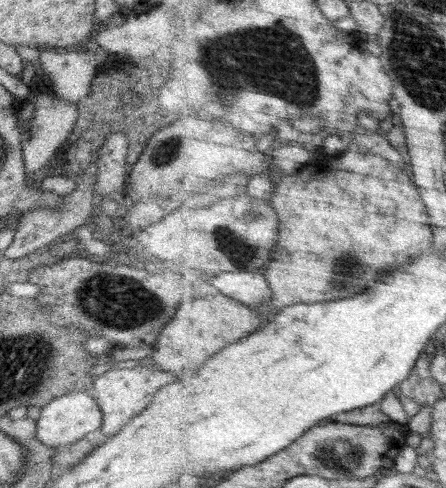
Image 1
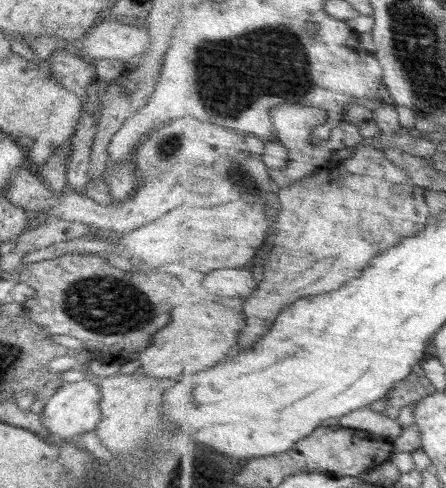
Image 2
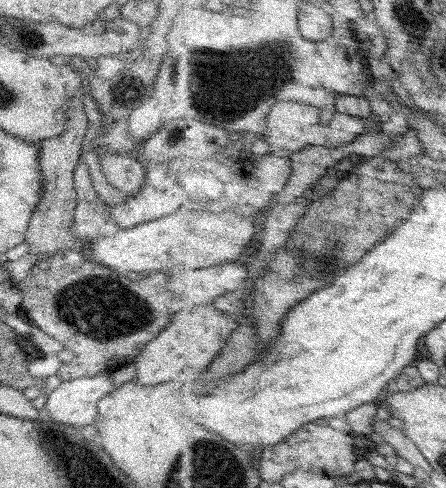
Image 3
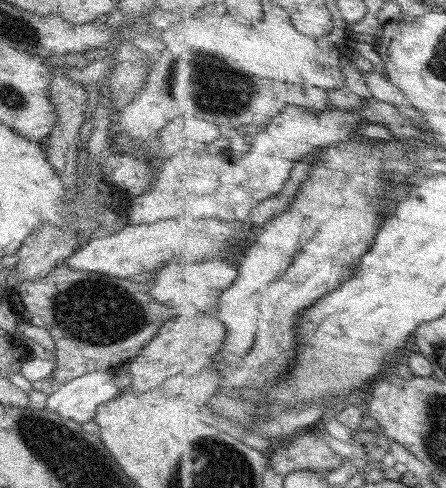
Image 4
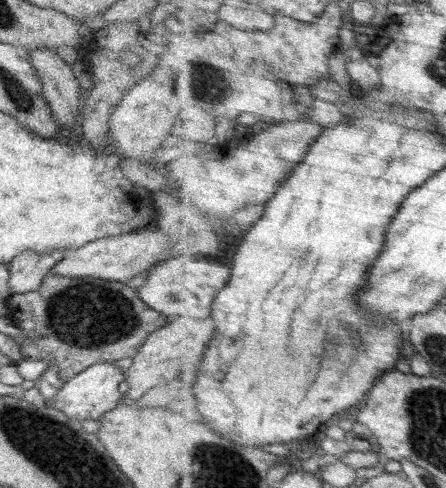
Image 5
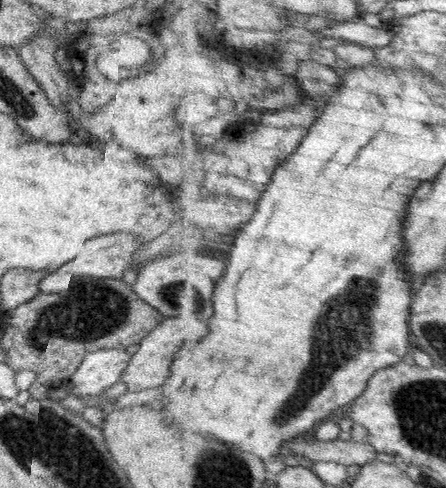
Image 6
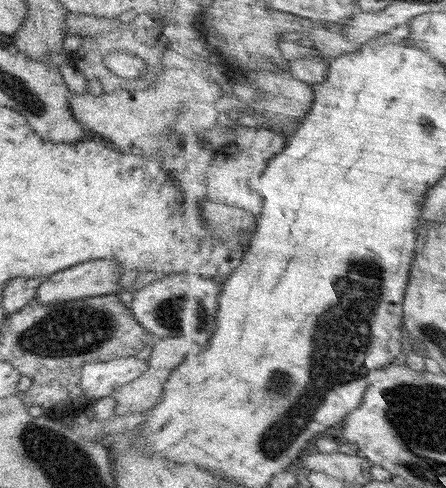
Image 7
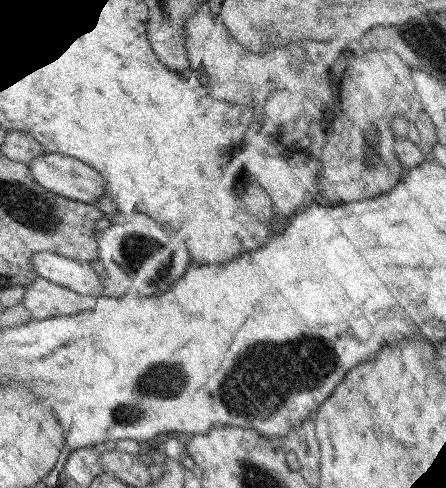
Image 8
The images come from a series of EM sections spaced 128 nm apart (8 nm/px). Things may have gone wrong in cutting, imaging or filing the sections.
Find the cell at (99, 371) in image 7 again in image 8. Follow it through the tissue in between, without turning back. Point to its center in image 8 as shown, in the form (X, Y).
(81, 278)

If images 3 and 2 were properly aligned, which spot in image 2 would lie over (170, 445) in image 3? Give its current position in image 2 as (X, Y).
(170, 445)

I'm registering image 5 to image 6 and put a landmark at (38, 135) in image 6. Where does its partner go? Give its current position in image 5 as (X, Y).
(40, 127)

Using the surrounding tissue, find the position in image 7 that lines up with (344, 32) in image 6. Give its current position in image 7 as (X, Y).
(338, 34)

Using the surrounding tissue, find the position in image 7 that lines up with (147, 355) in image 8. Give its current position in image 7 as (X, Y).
(242, 391)

